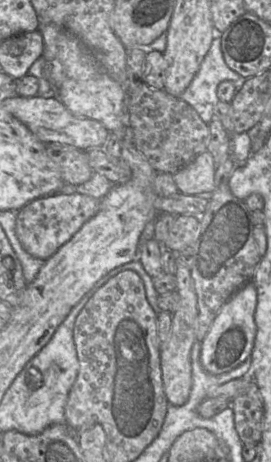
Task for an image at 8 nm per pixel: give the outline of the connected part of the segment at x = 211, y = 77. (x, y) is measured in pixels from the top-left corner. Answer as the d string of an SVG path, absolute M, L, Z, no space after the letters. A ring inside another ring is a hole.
M216 32L216 38L212 41L198 72L179 97L189 104L208 125L214 118L214 106L219 102L218 85L222 81L231 81L238 88L246 80L227 66L221 50L221 36L221 32Z

